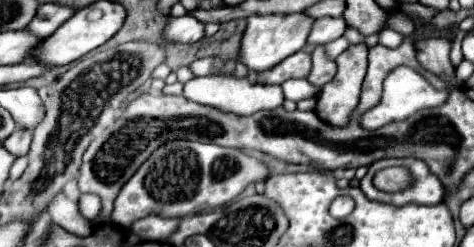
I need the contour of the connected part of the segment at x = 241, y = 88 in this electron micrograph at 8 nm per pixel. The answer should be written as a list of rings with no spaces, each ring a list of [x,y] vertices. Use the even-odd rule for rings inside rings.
[[[211,74],[203,78],[193,78],[185,84],[185,98],[197,104],[209,104],[223,112],[235,112],[239,116],[255,114],[257,110],[273,110],[283,104],[285,96],[281,86],[267,86],[267,84],[251,84],[249,78],[237,78],[233,74]]]

